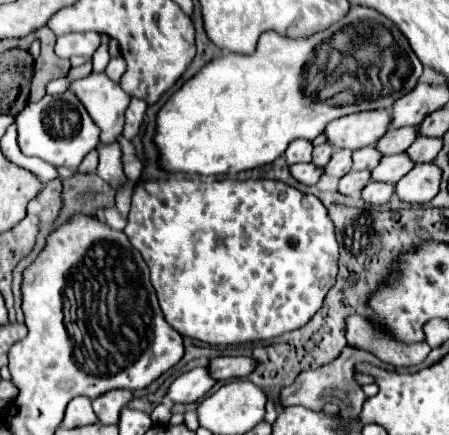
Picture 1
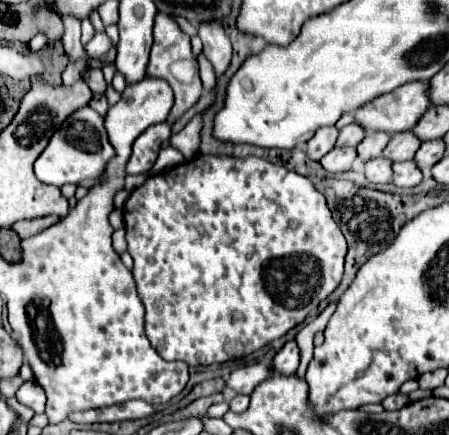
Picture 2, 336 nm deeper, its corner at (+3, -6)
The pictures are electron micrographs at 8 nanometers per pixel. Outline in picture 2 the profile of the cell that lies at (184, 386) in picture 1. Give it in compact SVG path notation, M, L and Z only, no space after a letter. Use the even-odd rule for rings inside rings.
M266 364L244 366L230 374L230 378L226 380L226 388L234 390L236 394L250 394L254 390L254 386L258 382L266 380L268 376L270 376L270 366L266 366Z

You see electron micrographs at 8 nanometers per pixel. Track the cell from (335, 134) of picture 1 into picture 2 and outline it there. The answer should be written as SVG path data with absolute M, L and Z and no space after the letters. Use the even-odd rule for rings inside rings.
M412 82L400 86L394 94L384 94L382 98L374 98L374 102L358 108L354 122L368 132L398 134L412 130L428 106L428 86Z

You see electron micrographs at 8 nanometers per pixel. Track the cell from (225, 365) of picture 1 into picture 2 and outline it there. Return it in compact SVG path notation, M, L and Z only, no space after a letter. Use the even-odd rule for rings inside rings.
M292 340L292 342L286 342L284 348L274 356L270 368L272 368L274 374L292 376L292 374L296 374L298 360L300 360L300 356L298 356L298 346L296 346L296 342Z

